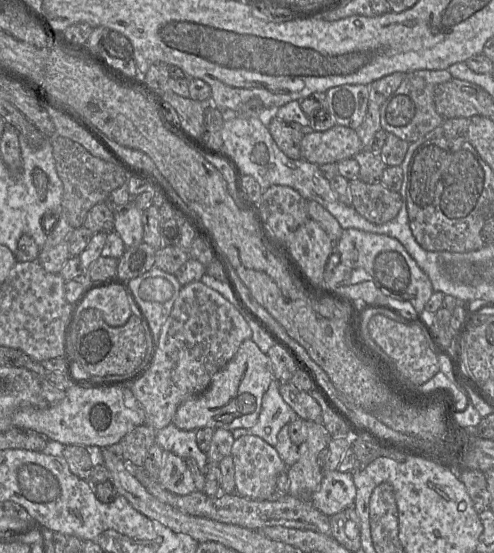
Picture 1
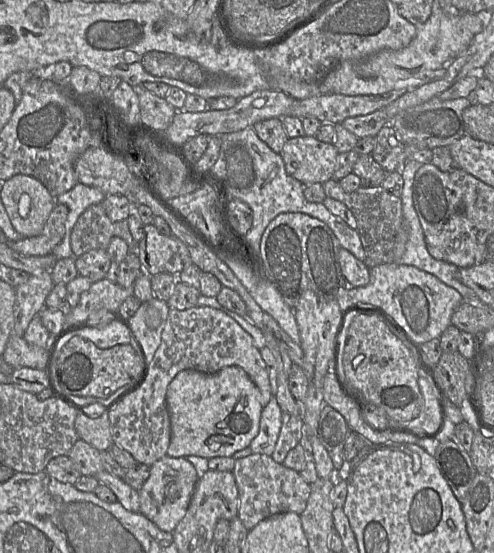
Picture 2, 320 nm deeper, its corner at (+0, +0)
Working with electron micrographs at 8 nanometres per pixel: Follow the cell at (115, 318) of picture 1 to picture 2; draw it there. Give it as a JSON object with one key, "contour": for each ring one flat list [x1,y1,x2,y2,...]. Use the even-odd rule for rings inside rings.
{"contour":[[116,318,102,328,89,326,71,335,89,340,101,349,111,348,120,344,130,344,131,341,131,330,127,326,127,322]]}

